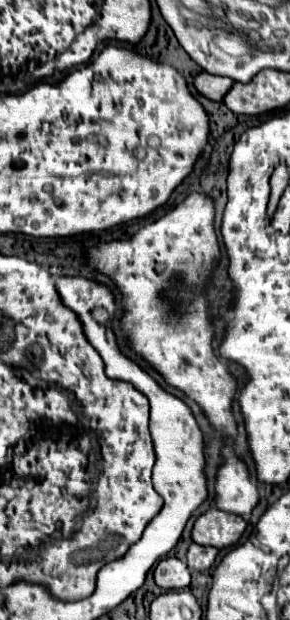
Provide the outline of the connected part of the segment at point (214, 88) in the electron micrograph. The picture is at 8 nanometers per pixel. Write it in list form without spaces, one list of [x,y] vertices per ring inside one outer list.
[[[199,72],[193,78],[193,86],[201,96],[219,102],[227,94],[227,90],[233,86],[233,80],[229,80],[225,76],[213,76],[207,72]]]

